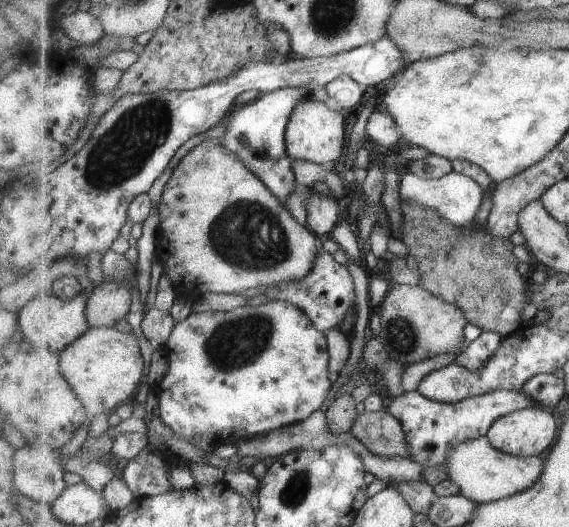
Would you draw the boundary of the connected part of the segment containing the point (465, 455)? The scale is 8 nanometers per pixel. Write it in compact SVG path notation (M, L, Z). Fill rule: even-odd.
M488 436L465 441L451 449L451 457L447 457L449 479L461 487L461 495L483 504L503 500L511 495L530 489L541 477L545 469L543 457L522 457L512 455L498 449Z

